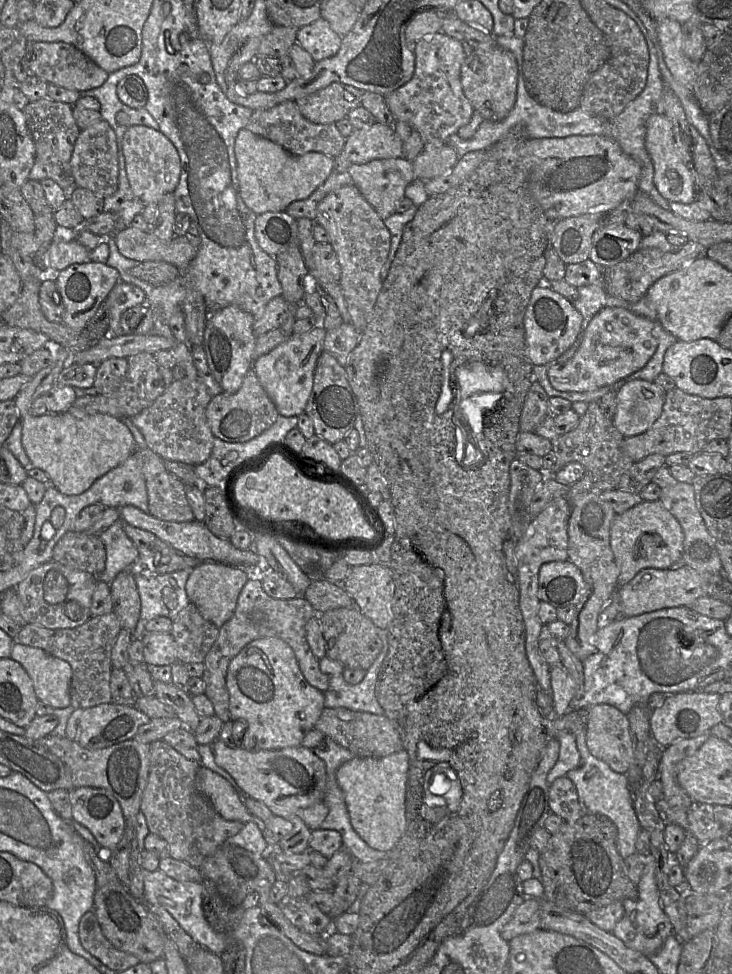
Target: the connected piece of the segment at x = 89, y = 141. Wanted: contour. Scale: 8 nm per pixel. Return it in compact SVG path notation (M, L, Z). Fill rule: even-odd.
M102 119L80 131L70 164L77 188L89 189L103 199L115 193L119 176L117 141L114 130L105 120Z

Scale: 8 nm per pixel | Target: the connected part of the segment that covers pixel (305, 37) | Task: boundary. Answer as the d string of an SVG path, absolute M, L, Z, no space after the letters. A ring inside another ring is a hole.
M322 17L297 30L296 43L309 52L315 62L337 54L341 42L342 37Z

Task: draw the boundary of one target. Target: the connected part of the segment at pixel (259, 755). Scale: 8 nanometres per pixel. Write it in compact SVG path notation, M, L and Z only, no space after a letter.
M220 739L211 744L211 749L215 763L233 777L242 793L263 802L274 815L282 816L293 824L293 829L281 839L277 849L285 853L310 850L312 830L297 815L297 811L323 801L327 785L326 765L312 749L297 746L249 751L240 746L229 747Z

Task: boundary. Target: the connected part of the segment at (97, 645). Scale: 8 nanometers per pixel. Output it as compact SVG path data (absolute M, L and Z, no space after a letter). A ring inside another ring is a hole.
M113 611L90 619L76 628L49 629L35 624L25 624L14 642L43 649L50 655L68 662L72 668L70 706L74 710L112 703L110 678L113 669L112 650L121 630Z

